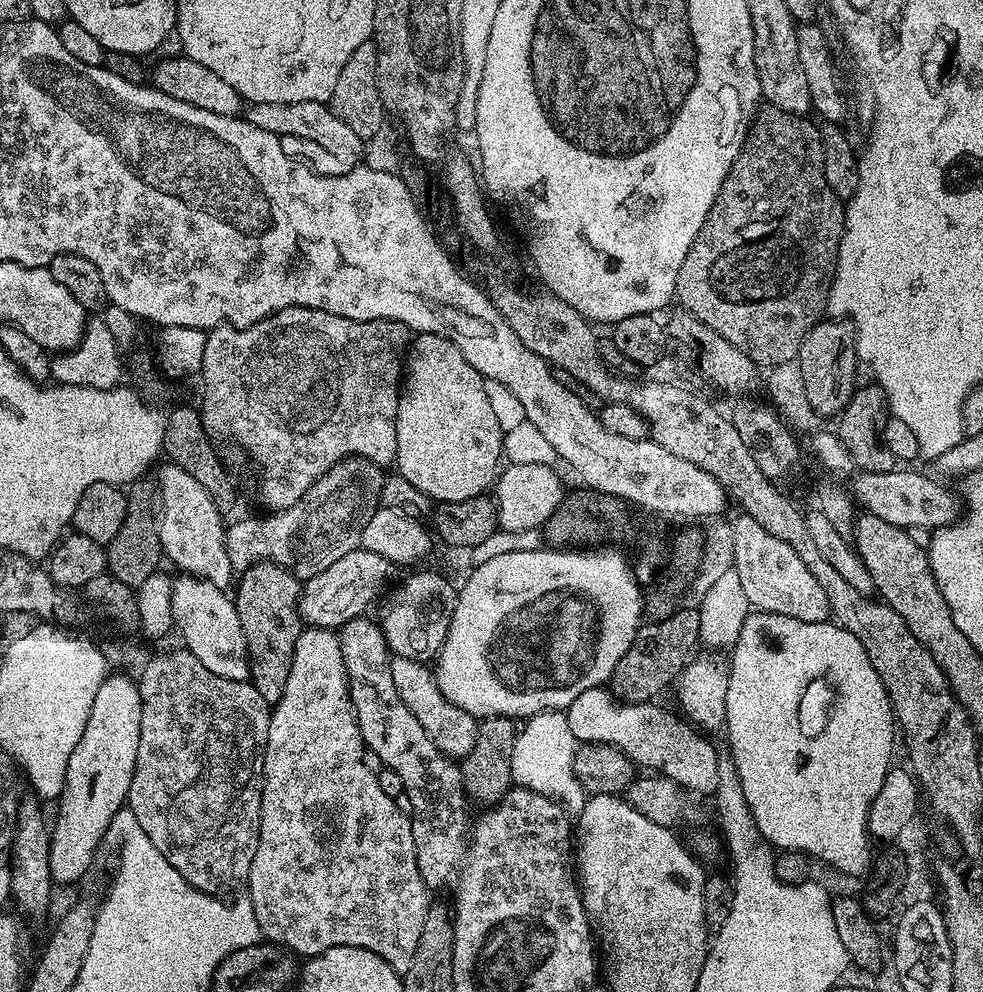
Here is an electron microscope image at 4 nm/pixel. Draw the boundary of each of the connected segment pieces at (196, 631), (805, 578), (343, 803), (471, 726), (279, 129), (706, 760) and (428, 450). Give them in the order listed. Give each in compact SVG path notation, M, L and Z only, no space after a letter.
M180 574L172 582L172 605L174 606L174 618L172 619L175 631L180 631L184 639L183 647L210 670L210 674L218 674L218 678L230 678L231 680L248 680L250 676L250 661L248 658L248 646L246 634L242 634L242 622L238 622L238 610L235 599L230 598L227 591L214 587L210 582L197 580L196 577Z
M740 514L732 524L731 567L736 569L742 581L742 590L749 605L762 612L782 614L786 618L798 618L803 624L823 624L832 615L826 590L810 574L802 558L794 554L786 542L774 538L763 526L758 526L754 518Z
M308 626L301 631L296 643L294 662L290 666L290 678L286 680L286 690L282 692L280 701L271 709L271 714L264 747L264 789L258 851L255 852L254 862L250 865L246 885L246 894L254 906L254 918L258 918L261 937L267 943L279 944L281 948L288 949L300 958L317 956L334 946L358 946L362 950L370 950L378 954L391 968L403 974L406 970L410 970L410 962L414 962L414 950L418 950L418 938L422 938L422 926L426 922L426 914L430 907L430 899L428 900L430 890L422 882L422 874L418 874L409 813L403 807L400 809L396 805L399 803L393 797L382 794L382 786L378 786L377 773L371 772L367 762L364 761L366 749L362 734L358 730L352 697L348 692L346 662L342 660L340 637L333 629Z
M395 657L392 661L392 673L394 674L394 690L398 690L410 714L414 714L414 718L422 722L422 730L426 730L430 742L434 742L434 746L438 746L442 754L462 758L470 754L470 750L474 750L474 742L478 738L477 717L466 714L466 710L454 706L454 702L450 702L446 694L442 694L436 681L435 671L425 661Z
M262 102L261 104L248 104L246 108L246 119L258 130L266 130L270 134L281 138L293 136L296 140L309 140L316 148L321 148L328 156L333 156L343 166L356 166L361 163L364 156L366 141L358 138L342 118L332 113L327 103L318 102Z
M601 686L579 695L566 710L567 722L570 732L581 743L612 745L630 757L637 767L666 776L689 793L715 795L719 749L687 719L658 705L653 701L628 704L617 700L609 689Z
M421 332L411 341L406 363L402 369L398 418L396 419L398 450L396 451L394 468L402 478L406 478L406 482L410 482L410 486L418 486L418 490L422 490L422 494L426 494L429 501L439 502L441 504L462 502L463 499L483 496L493 487L494 481L498 475L498 469L502 464L504 433L501 432L498 422L494 419L494 413L492 407L490 407L490 398L486 398L486 386L484 382L484 376L478 374L478 370L474 370L474 366L470 366L470 362L466 362L462 350L458 350L458 346L454 346L454 342L450 342L438 334L430 334L429 332Z

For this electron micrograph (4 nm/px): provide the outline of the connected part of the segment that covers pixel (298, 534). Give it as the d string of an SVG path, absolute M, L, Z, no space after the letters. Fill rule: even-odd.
M349 456L346 460L340 460L294 506L273 511L272 516L264 516L261 520L240 520L237 524L227 525L224 537L226 538L226 550L230 554L230 562L237 573L243 574L253 564L267 562L269 564L281 564L286 570L290 570L301 582L308 580L314 574L322 574L326 566L338 562L338 558L350 554L360 547L362 530L366 530L366 522L374 518L377 508L380 507L380 495L386 472L383 467L369 460L361 460L358 456Z

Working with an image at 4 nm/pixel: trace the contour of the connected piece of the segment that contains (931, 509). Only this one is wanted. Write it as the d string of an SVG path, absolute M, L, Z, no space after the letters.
M857 471L850 480L850 483L852 483L850 492L855 503L863 511L872 512L885 522L890 522L890 526L898 526L909 530L917 530L916 528L928 528L927 530L944 528L947 524L952 524L961 515L962 504L953 489L952 493L950 489L943 488L940 485L943 483L931 475L928 477L923 476L920 472L900 471Z

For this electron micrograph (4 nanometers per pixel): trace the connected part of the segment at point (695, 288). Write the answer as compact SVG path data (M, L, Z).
M764 106L757 111L743 141L738 158L734 162L734 166L730 166L730 170L726 174L726 182L722 182L722 190L718 194L718 198L714 198L714 206L710 206L710 214L706 214L706 222L702 222L702 230L698 230L698 238L694 238L694 242L690 246L690 254L686 254L686 262L682 262L682 270L678 270L678 282L676 283L676 295L675 299L680 300L680 304L683 311L689 316L695 317L696 320L704 323L714 330L716 334L720 334L722 338L730 342L730 345L736 346L738 350L754 361L761 369L769 370L778 366L782 362L790 362L797 359L800 355L800 347L802 342L806 338L808 331L816 324L819 324L821 320L825 319L828 311L828 295L830 294L830 286L832 285L832 279L836 273L836 263L838 262L838 250L840 249L840 239L844 233L844 209L845 205L836 197L834 190L830 190L830 185L826 182L826 170L824 169L824 147L822 146L822 138L820 137L819 127L814 123L811 124L811 119L803 116L795 116L790 114L786 110L778 110L771 106Z

